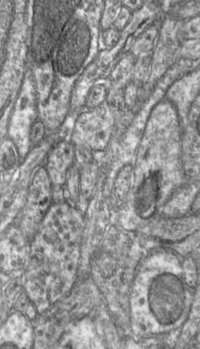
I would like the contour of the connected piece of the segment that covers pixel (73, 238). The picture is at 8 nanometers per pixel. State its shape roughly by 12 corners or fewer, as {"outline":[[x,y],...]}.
{"outline":[[52,203],[23,290],[38,315],[77,282],[83,214]]}

